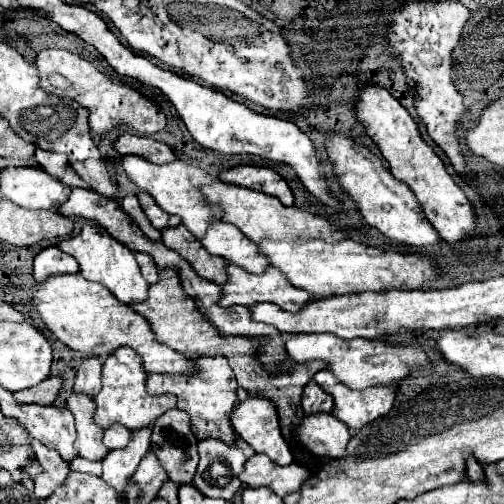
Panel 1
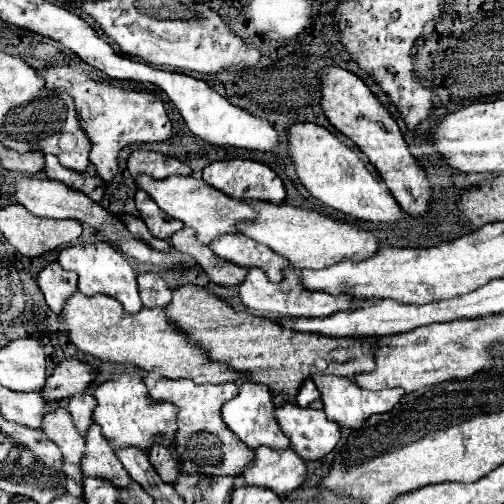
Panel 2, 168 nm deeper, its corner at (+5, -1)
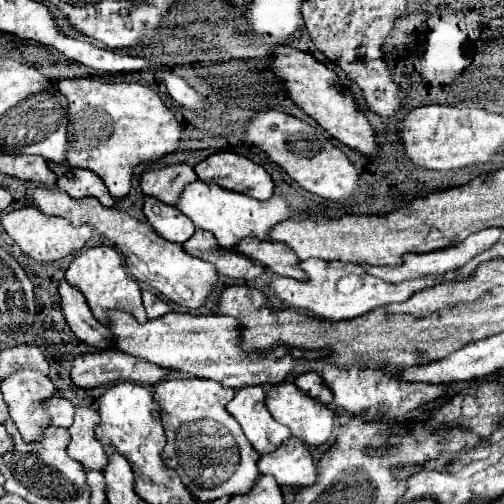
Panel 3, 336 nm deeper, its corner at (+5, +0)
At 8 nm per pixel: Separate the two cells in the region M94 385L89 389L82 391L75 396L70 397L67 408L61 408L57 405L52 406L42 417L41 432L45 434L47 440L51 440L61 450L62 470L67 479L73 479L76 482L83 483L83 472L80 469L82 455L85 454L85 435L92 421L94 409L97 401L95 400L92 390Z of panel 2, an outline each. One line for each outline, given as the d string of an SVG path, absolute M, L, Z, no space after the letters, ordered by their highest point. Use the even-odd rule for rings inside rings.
M94 385L89 386L89 389L82 391L75 396L70 397L67 410L71 414L75 428L78 429L79 435L85 437L86 431L92 421L94 409L96 409L97 401L95 400L92 390Z
M57 405L48 409L42 417L41 432L61 450L62 470L67 479L82 484L84 477L80 461L85 454L85 437L79 435L69 410Z

